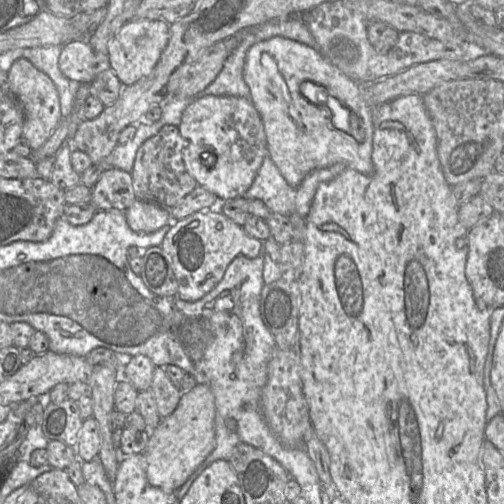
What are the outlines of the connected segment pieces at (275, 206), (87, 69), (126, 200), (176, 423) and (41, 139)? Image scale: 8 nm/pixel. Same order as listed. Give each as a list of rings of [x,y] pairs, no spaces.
[[[266,155],[252,185],[241,197],[246,198],[247,200],[260,199],[271,212],[279,213],[288,217],[293,213],[298,213],[305,218],[310,211],[318,185],[322,182],[332,180],[345,168],[345,164],[337,163],[327,168],[316,169],[309,173],[298,187],[291,187],[269,155]]]
[[[76,39],[62,46],[59,68],[69,79],[91,83],[102,71],[110,68],[107,55],[96,55],[87,39]]]
[[[109,168],[105,170],[92,187],[92,197],[90,203],[98,210],[109,210],[116,208],[125,211],[136,200],[133,189],[132,175],[119,168]]]
[[[196,384],[189,392],[181,395],[173,413],[163,418],[150,432],[143,452],[146,460],[146,478],[151,486],[175,493],[204,462],[215,447],[215,414],[215,399],[208,385]]]
[[[19,58],[12,64],[8,71],[8,82],[12,95],[24,112],[22,137],[28,141],[33,151],[37,150],[44,145],[62,120],[58,91],[50,77],[25,58]]]

